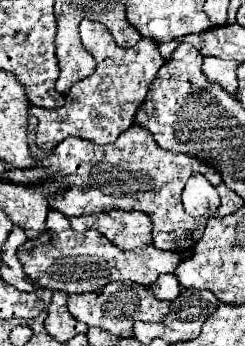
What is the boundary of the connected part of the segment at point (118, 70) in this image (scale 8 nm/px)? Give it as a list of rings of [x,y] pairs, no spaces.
[[[91,19],[81,21],[79,33],[81,33],[83,47],[93,55],[93,59],[97,61],[97,67],[93,75],[77,81],[69,89],[69,93],[65,95],[63,107],[37,109],[29,105],[28,114],[39,119],[35,143],[41,149],[53,149],[67,135],[83,137],[101,145],[113,143],[117,135],[121,135],[133,123],[137,105],[141,105],[153,79],[157,77],[159,67],[165,63],[165,59],[155,47],[155,41],[149,41],[145,37],[135,47],[119,47],[113,35],[109,33],[109,29],[105,29],[105,25]]]

